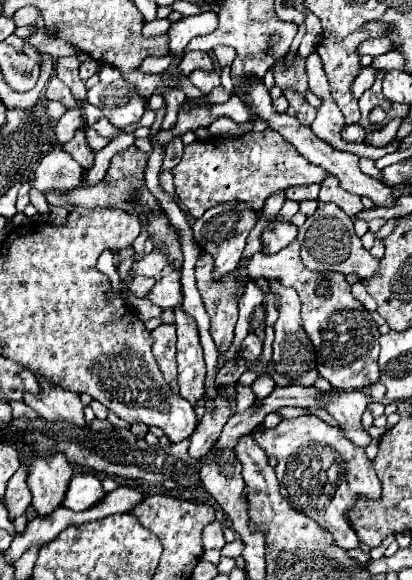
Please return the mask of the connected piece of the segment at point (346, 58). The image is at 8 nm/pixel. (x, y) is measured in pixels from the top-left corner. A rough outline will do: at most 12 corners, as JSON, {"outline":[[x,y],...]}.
{"outline":[[382,22],[342,42],[322,40],[322,58],[330,92],[346,112],[354,101],[351,87],[362,70],[358,46],[388,30]]}

